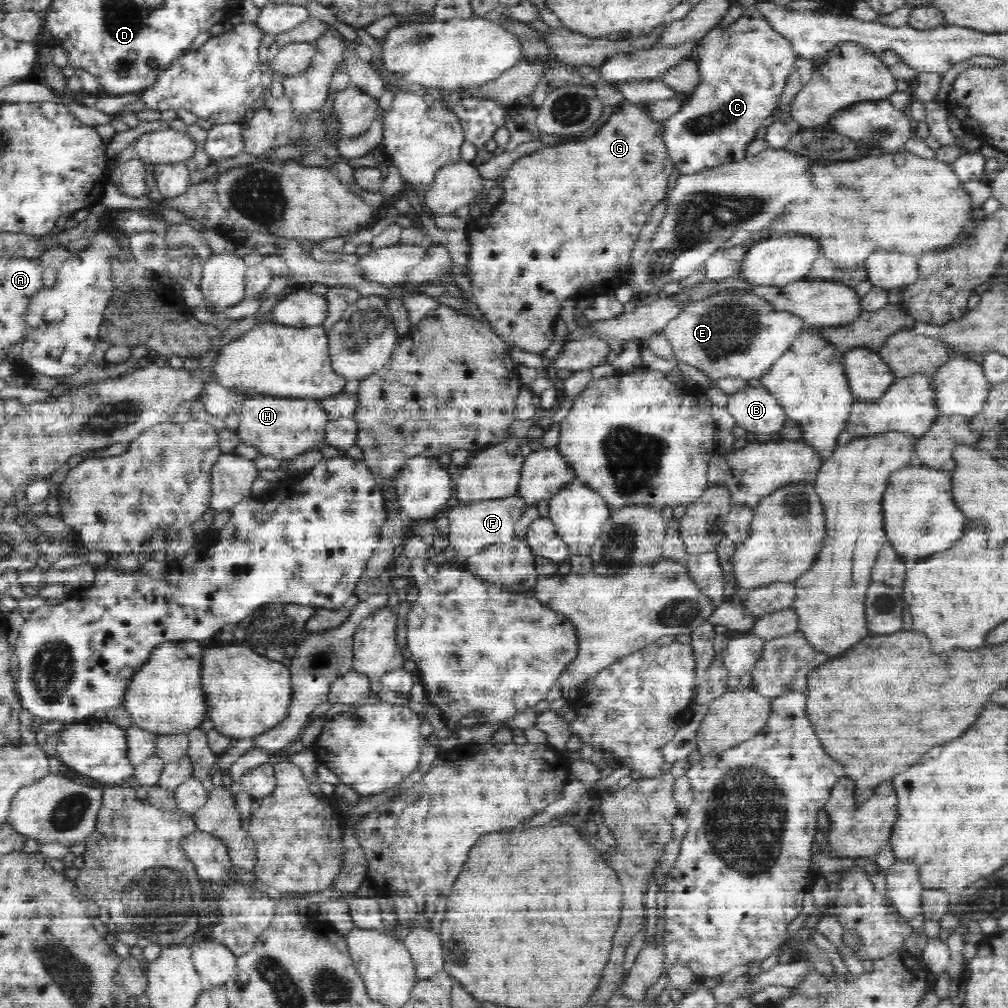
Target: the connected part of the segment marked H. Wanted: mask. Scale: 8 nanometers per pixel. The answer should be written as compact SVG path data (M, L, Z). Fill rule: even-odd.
M252 395L237 412L240 425L236 432L242 443L257 447L262 454L269 454L280 460L291 460L307 450L321 449L325 445L330 417L322 405L322 400Z

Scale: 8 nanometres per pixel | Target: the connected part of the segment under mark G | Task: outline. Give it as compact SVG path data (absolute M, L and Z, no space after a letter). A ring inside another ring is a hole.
M624 98L620 108L614 109L612 116L590 137L584 140L567 141L558 146L544 144L540 149L529 155L518 158L508 170L502 181L505 191L501 201L496 204L488 216L478 216L476 229L470 230L467 234L470 253L469 263L466 266L467 274L471 280L471 293L474 301L478 304L484 320L488 320L491 329L506 342L513 342L514 345L541 355L556 340L555 322L560 318L562 305L570 299L581 299L587 301L601 294L613 294L614 290L626 283L629 275L630 254L636 246L638 234L642 226L656 204L661 202L667 194L668 176L672 174L673 168L669 160L665 141L665 122L667 120L656 120L651 116L651 108L654 100L628 100Z

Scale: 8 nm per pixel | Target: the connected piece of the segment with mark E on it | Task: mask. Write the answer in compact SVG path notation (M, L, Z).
M726 289L685 306L661 330L672 347L675 358L702 371L710 379L738 376L749 380L761 378L790 348L798 333L806 326L804 319L793 312L778 310L771 300L758 296L753 290Z

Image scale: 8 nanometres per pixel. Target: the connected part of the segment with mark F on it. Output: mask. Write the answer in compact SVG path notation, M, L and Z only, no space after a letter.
M517 491L514 495L493 500L484 500L469 505L456 505L448 512L450 544L458 548L457 553L471 557L485 548L497 544L506 544L515 538L516 522L524 516L528 507L526 497Z

